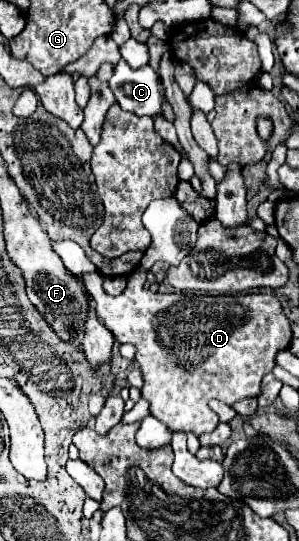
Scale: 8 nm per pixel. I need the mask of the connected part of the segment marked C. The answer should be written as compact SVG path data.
M124 59L116 65L110 79L110 87L118 105L138 117L162 115L162 103L166 101L160 75L150 67L132 69Z

